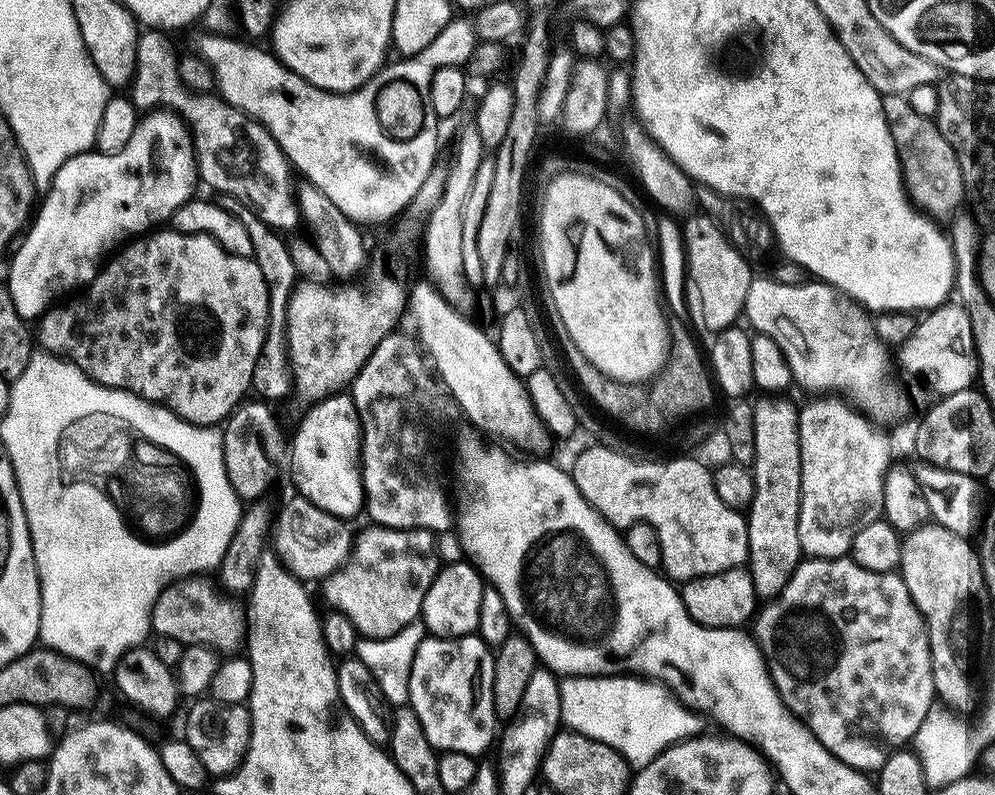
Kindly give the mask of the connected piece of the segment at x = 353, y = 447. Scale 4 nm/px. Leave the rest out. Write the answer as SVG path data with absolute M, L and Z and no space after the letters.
M329 394L313 403L312 408L304 417L300 420L300 425L296 428L296 437L290 440L290 464L292 460L292 480L296 483L295 491L304 499L314 502L314 506L318 506L322 510L326 510L330 514L341 518L353 518L352 516L361 515L362 509L365 507L364 502L364 478L362 475L362 469L360 466L360 416L356 413L356 407L352 401L351 395L348 394Z

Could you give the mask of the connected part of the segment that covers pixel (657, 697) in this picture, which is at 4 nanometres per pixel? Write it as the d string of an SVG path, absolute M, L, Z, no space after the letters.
M613 674L610 676L570 676L560 680L560 719L573 732L580 732L612 748L624 763L633 769L645 768L652 759L673 743L671 732L676 732L680 724L664 713L663 684L635 674Z

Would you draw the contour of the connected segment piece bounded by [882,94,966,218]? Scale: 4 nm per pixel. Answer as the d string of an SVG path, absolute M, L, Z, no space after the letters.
M904 94L885 95L882 99L882 114L886 114L886 126L890 126L900 168L904 171L904 185L913 201L933 218L951 217L965 201L966 193L958 158L950 142L942 138L942 130L938 130L935 119L918 114Z

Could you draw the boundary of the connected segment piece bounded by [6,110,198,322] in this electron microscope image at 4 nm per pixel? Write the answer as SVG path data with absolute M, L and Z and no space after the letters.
M156 110L145 116L148 117L137 119L134 135L122 150L109 156L89 150L70 158L47 188L45 196L48 197L40 213L37 216L35 213L30 227L23 233L19 241L20 249L11 253L12 265L6 277L10 298L14 298L14 306L24 320L39 321L59 301L56 300L59 296L67 297L91 284L109 254L115 253L125 242L163 225L160 224L163 220L164 223L171 221L172 215L186 201L193 199L195 192L192 191L198 185L198 173L187 127L168 110Z

